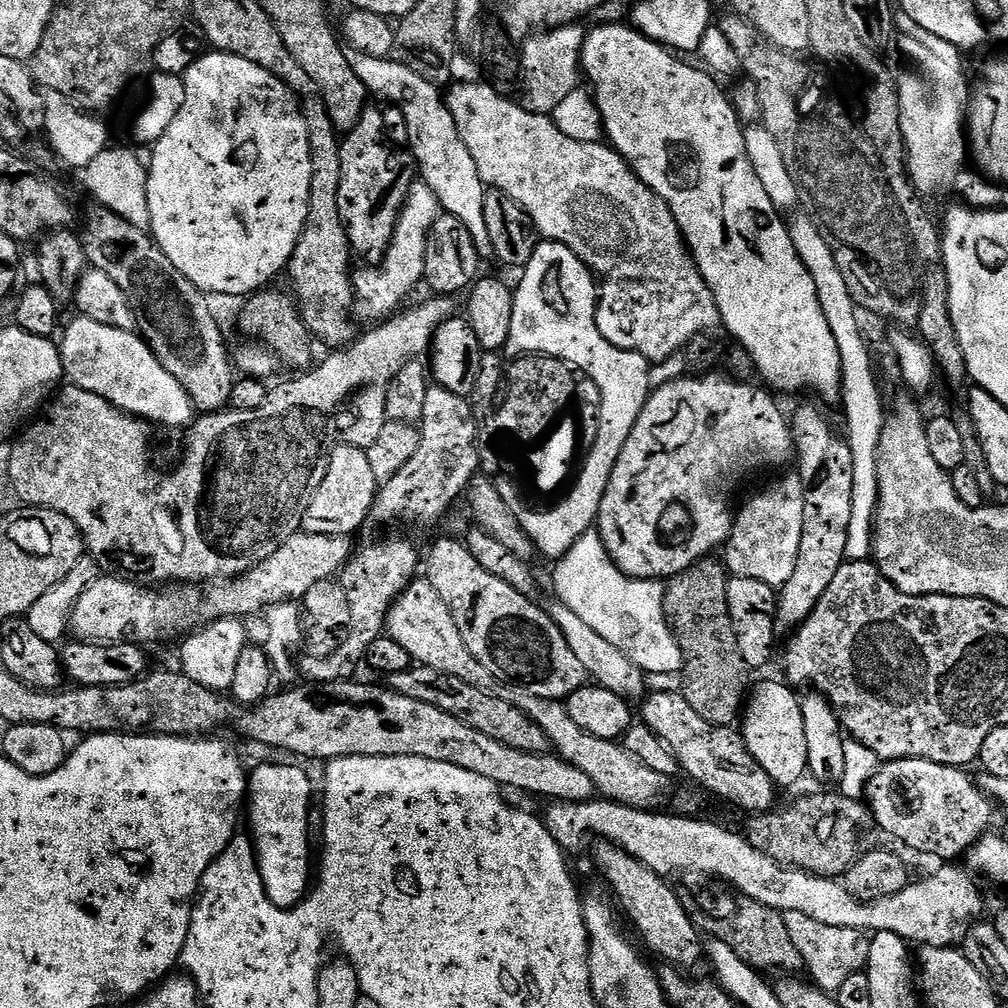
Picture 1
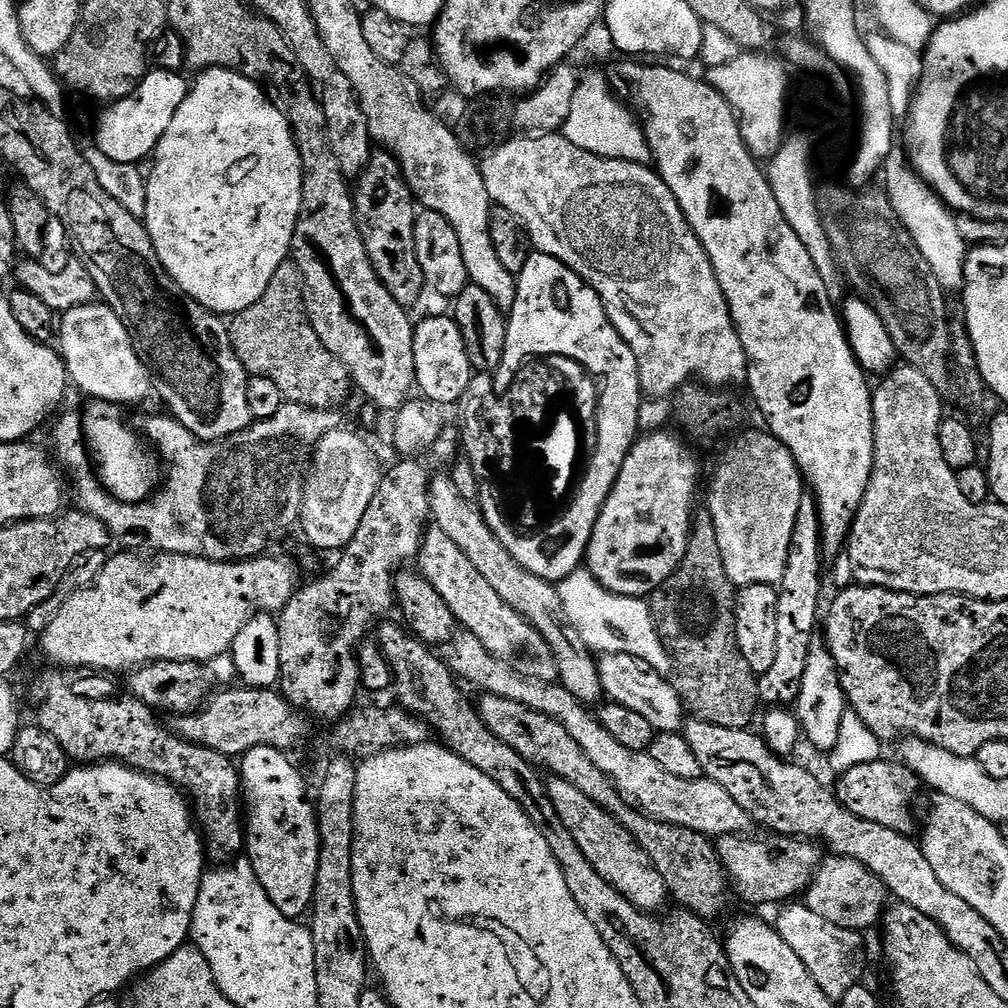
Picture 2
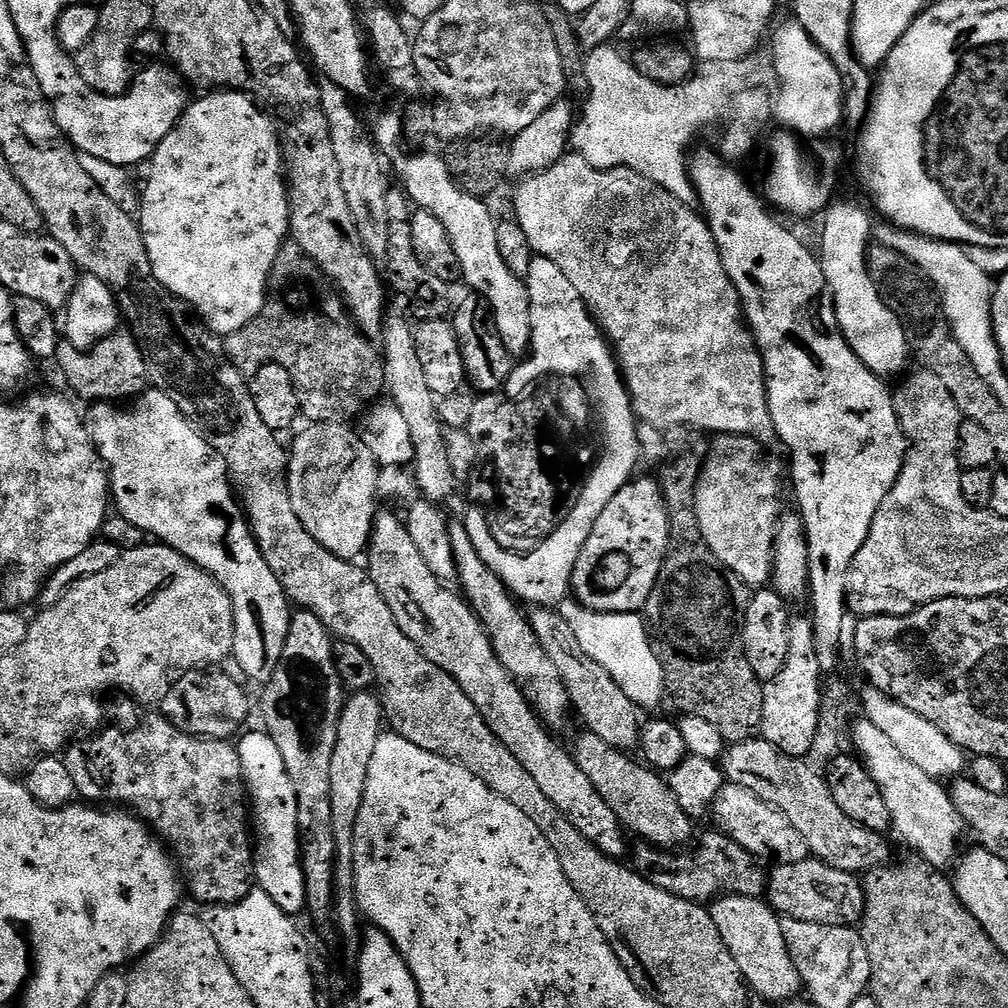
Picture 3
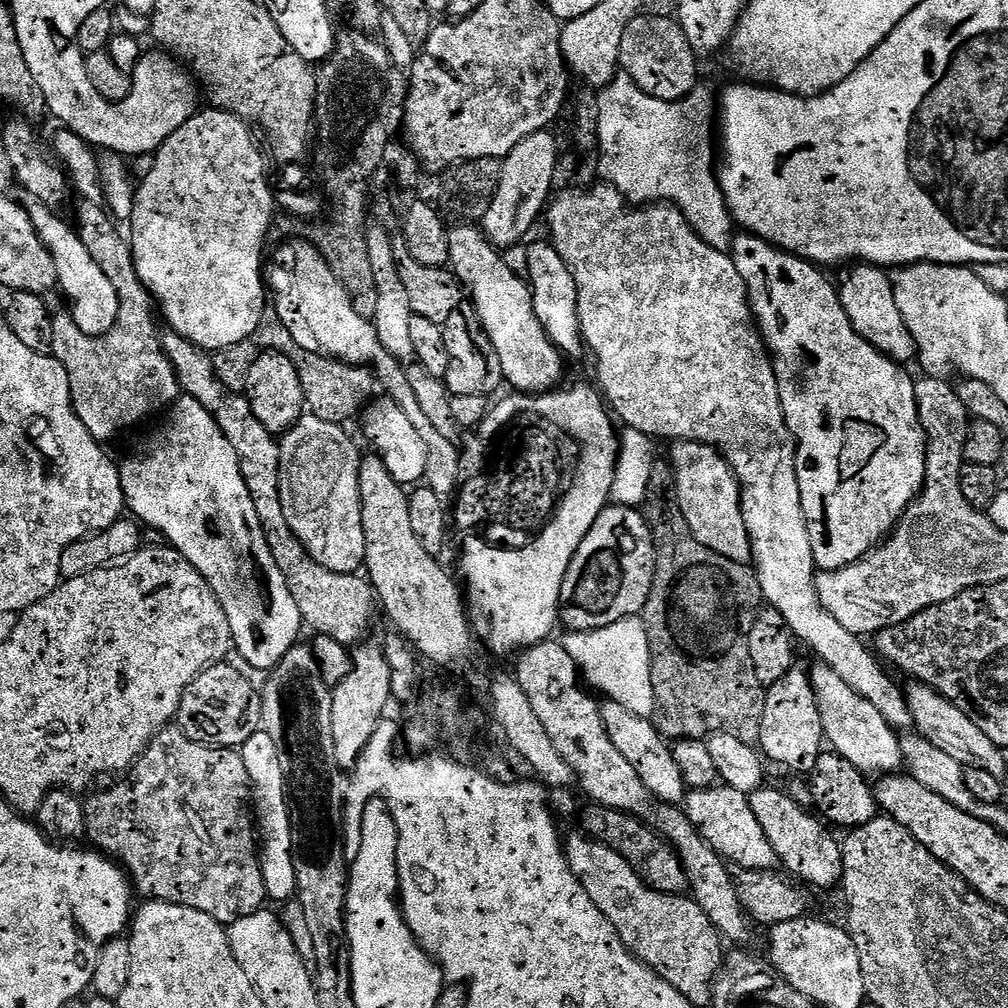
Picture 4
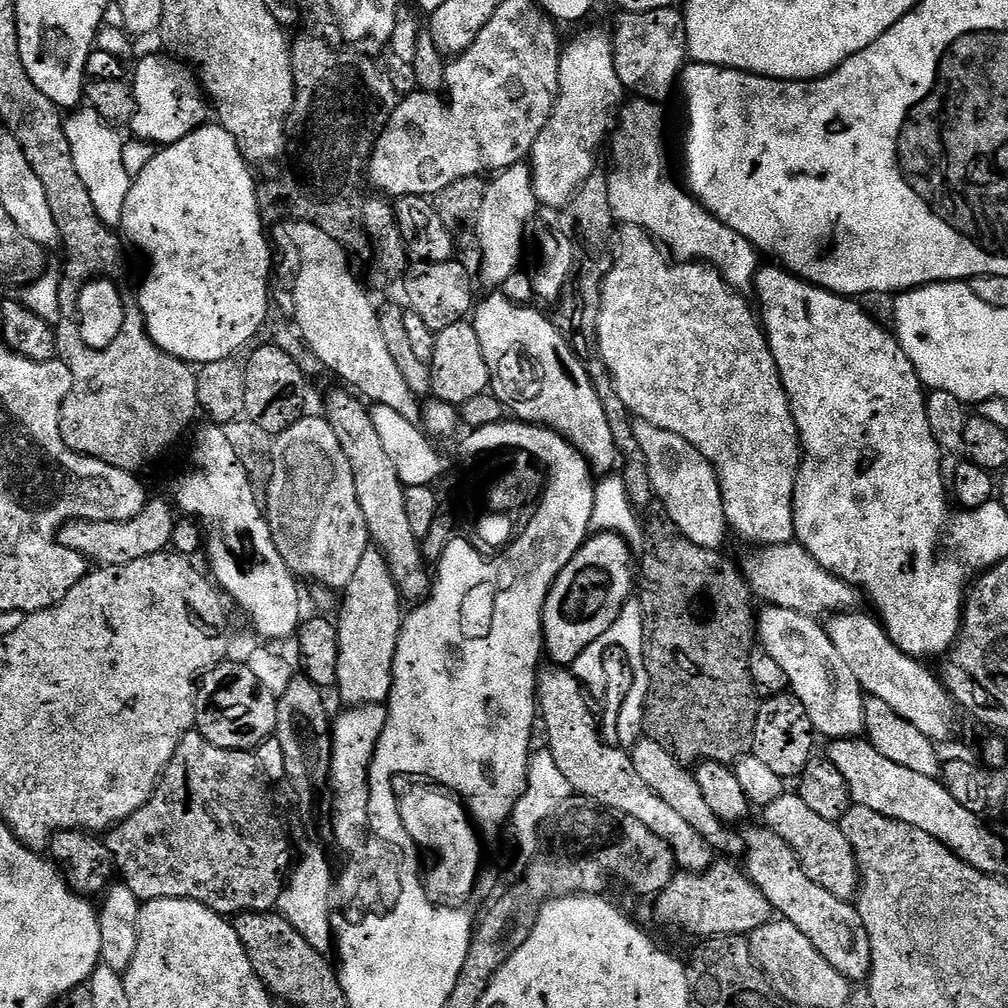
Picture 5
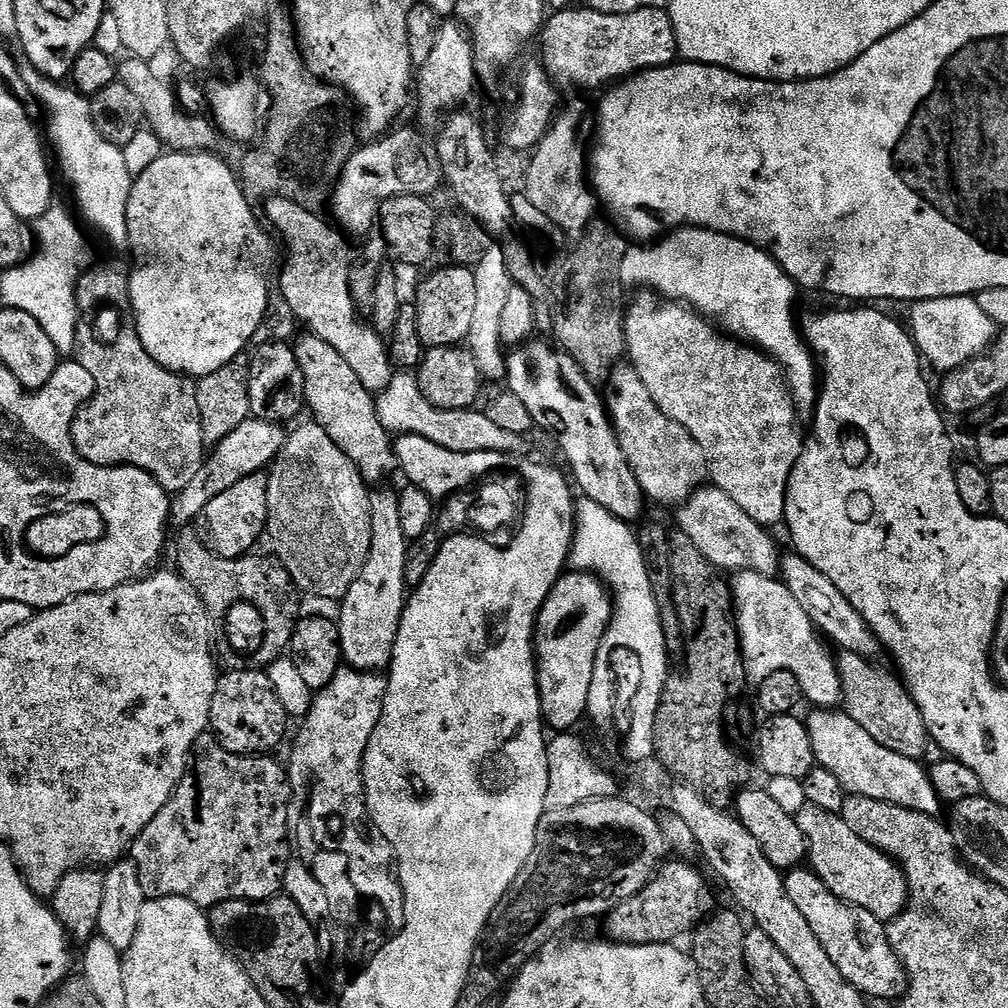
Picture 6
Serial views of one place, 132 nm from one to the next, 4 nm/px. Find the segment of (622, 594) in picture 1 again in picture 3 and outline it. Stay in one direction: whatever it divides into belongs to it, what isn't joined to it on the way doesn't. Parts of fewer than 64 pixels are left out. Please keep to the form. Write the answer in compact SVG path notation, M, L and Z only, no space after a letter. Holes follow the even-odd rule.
M569 598L559 605L558 611L566 622L570 622L570 630L574 630L574 638L618 682L618 686L633 700L641 710L656 708L666 700L664 675L662 666L652 649L652 641L648 635L648 626L643 615L635 612L595 612L584 608L574 598Z

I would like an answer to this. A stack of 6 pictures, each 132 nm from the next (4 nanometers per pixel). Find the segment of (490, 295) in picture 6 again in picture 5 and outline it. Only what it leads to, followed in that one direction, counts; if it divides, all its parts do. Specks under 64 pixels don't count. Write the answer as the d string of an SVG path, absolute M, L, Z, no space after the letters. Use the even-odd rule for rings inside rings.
M527 163L505 168L487 181L482 210L478 210L474 229L474 237L480 243L480 272L486 283L501 286L521 267L520 259L526 256L526 233L536 210L538 201L532 185L532 170Z

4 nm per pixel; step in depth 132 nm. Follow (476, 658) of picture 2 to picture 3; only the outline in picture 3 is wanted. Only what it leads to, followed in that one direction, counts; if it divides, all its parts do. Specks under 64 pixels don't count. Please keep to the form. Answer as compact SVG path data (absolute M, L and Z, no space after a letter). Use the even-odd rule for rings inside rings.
M725 783L710 809L711 819L716 819L719 831L738 842L747 852L761 861L776 861L782 864L802 862L809 859L806 838L794 830L790 818L786 818L776 808L771 808L758 794L746 790L746 786ZM771 856L773 856L771 858ZM764 859L764 860L763 860Z

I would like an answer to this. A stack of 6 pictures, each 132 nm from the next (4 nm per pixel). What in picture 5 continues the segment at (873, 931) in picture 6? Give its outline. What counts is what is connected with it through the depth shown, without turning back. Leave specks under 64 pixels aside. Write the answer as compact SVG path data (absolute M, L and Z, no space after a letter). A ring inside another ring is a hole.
M767 826L748 828L742 832L744 852L748 856L746 871L748 876L766 894L773 913L790 921L814 946L818 954L834 966L846 979L853 982L867 981L872 972L872 955L870 954L870 934L866 934L866 926L862 926L862 918L858 914L855 903L830 894L830 890L822 890L814 878L806 874L800 864L798 854L774 830Z

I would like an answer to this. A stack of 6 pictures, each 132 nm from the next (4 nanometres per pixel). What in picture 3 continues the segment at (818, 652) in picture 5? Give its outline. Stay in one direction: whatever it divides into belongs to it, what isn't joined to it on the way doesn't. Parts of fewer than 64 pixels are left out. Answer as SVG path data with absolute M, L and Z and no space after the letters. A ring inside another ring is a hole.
M860 718L853 726L852 744L856 747L855 755L862 761L864 769L870 778L874 778L882 794L882 802L886 802L886 810L890 810L891 831L897 832L916 851L913 853L933 868L944 870L947 864L955 865L966 825L962 814L958 814L954 806L949 789L945 785L943 788L940 785L943 783L937 777L914 766L914 762L910 762L910 758L906 758L906 754L902 754L894 742L890 742L890 737L882 734L882 730L878 730L878 726L874 726L874 722L867 718Z

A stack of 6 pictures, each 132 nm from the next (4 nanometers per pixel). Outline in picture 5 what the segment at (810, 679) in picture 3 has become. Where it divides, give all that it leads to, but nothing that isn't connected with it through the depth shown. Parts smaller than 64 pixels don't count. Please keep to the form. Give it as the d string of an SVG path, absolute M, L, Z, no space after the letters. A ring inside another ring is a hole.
M791 691L777 696L769 696L763 701L758 710L758 722L754 722L754 742L750 749L751 755L756 756L762 763L774 770L774 774L785 778L799 777L804 771L806 762L814 755L817 733L810 722L810 714L806 706Z

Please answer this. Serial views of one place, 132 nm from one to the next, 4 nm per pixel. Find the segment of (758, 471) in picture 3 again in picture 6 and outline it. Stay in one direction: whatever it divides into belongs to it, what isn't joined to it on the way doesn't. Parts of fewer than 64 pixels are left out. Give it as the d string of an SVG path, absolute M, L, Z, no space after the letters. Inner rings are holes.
M631 366L613 367L610 372L611 380L612 389L608 392L608 402L606 398L606 412L616 431L616 437L620 440L621 454L638 478L638 486L651 503L653 500L656 504L672 504L671 506L683 504L691 492L695 492L705 483L708 476L708 460L702 454L702 446L698 446L698 442L694 442L694 438L690 438L690 434L682 430L678 422L668 420L658 410L658 406L654 406L650 392L646 390L646 386L642 386L642 380Z

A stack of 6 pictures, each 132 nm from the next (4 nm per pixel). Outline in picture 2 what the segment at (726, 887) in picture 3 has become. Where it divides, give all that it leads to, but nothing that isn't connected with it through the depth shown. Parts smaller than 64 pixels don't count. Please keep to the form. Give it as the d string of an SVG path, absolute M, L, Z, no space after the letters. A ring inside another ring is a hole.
M752 835L721 836L718 840L720 857L735 895L737 892L748 904L780 906L807 892L822 863L821 845L798 836Z

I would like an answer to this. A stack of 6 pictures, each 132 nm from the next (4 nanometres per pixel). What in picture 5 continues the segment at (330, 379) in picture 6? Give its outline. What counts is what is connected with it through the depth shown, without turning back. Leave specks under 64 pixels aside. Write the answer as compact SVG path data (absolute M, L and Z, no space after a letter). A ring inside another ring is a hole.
M343 391L329 394L324 404L328 411L326 419L338 442L342 442L346 458L350 458L350 470L354 470L354 490L358 490L358 506L362 506L362 518L366 518L371 543L386 558L401 597L405 601L419 602L430 591L430 572L421 541L417 540L406 515L406 485L398 478L398 469L386 454L378 438L378 430L374 430L369 405L359 395Z

